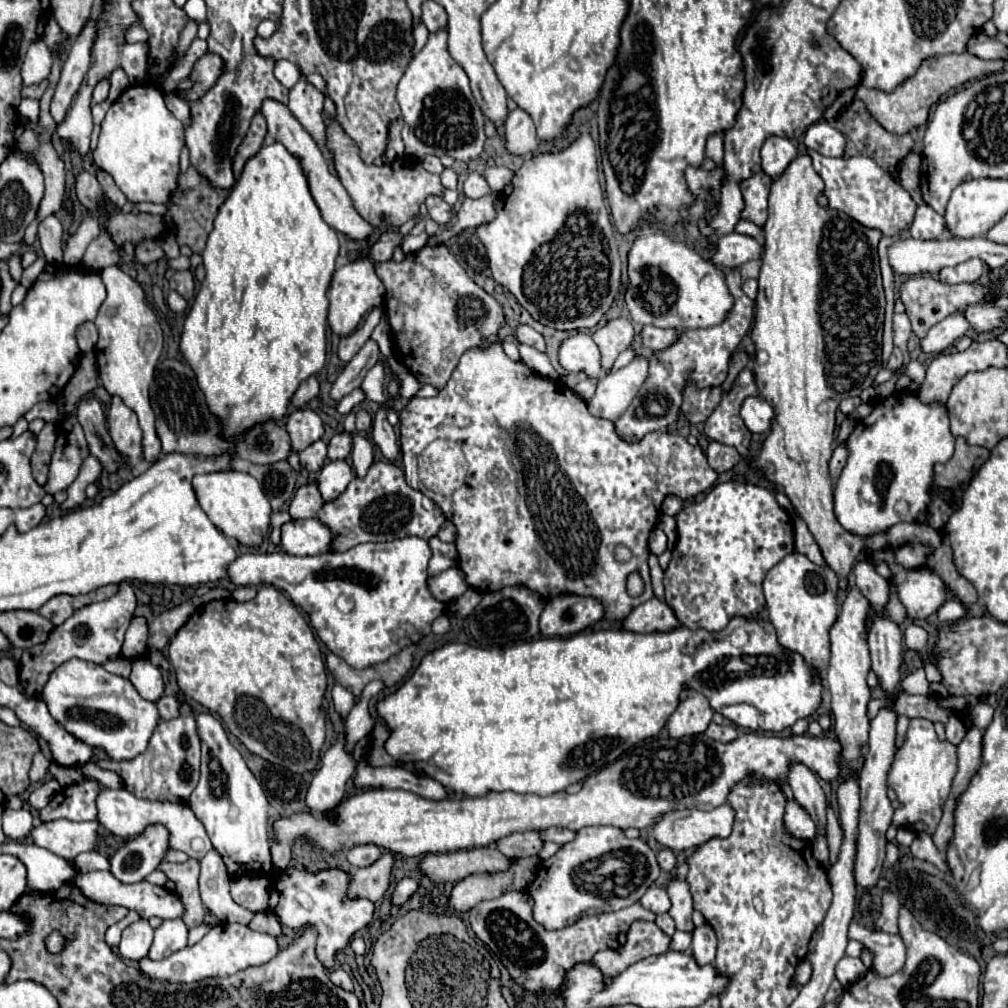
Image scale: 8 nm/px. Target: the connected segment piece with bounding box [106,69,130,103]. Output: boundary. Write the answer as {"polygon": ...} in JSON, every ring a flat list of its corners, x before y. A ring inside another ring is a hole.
{"polygon":[[116,69,114,73,110,73,110,93,108,93,106,101,112,103,112,101,114,101,114,99,116,99,128,85,130,85,130,81,128,81,126,73,122,73,120,69]]}

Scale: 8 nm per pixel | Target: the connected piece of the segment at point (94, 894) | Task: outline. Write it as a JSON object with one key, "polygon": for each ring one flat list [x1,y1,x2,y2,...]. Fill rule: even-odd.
{"polygon":[[94,871,94,873,78,873,74,883,82,889,82,893,98,903,104,905,122,905,128,907,136,913,140,913,140,917,150,919,150,917,160,917,160,919,176,919,182,917,184,907,180,897,174,891,168,891,166,887,158,887,152,885,148,881,138,881,138,883,122,883,118,881,110,871]]}

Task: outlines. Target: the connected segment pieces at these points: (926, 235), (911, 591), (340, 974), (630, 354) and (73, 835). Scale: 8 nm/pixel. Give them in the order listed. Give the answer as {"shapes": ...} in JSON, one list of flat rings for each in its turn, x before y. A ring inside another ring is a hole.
{"shapes":[[[924,203,916,209,916,217,910,227,910,233,914,239,940,239,948,235,948,229,944,217]],[[882,549,874,551,876,559,886,561,894,573,894,583,898,585,898,597,908,611,908,619,920,621,936,613,946,601,946,587,942,579,930,569,906,569,894,563,894,551]],[[336,967,334,971,330,971,330,981,334,985,346,989,346,991,352,991,352,977,344,969,340,969,340,967]],[[630,348,628,350,623,351,620,353,620,355,617,357,616,361,614,362,613,367,607,371,607,373,612,373,617,371,618,369,628,365,635,357,635,351]],[[56,819,50,823,42,823,30,831,34,845,52,851,54,855,72,861,78,853,94,851,100,843,98,823,96,821,68,821]]]}

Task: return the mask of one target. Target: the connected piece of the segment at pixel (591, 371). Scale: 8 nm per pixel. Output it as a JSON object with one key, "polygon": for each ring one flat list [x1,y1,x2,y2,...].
{"polygon":[[586,331,564,339,558,347,558,361,568,373,584,371,588,377,600,377,600,351]]}

